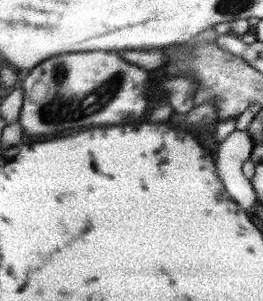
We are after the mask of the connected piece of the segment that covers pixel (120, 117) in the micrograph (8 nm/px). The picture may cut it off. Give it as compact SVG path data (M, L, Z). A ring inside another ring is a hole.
M116 51L55 55L36 65L22 83L19 125L26 135L76 133L88 125L120 125L142 117L147 106L149 71L130 64Z

